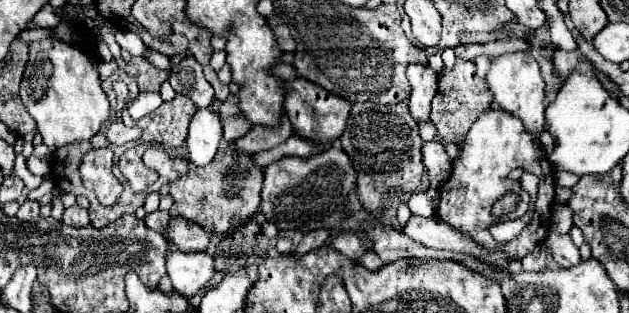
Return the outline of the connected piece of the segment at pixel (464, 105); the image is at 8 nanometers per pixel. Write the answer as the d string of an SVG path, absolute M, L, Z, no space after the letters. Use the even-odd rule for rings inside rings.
M457 57L455 67L451 71L443 69L439 75L439 89L437 89L437 95L433 97L433 107L431 107L429 119L437 127L439 137L443 137L447 143L463 143L467 131L477 121L477 117L485 109L491 107L491 101L493 101L493 97L487 89L487 83L483 79L479 79L475 73L475 63L463 61L461 57Z

